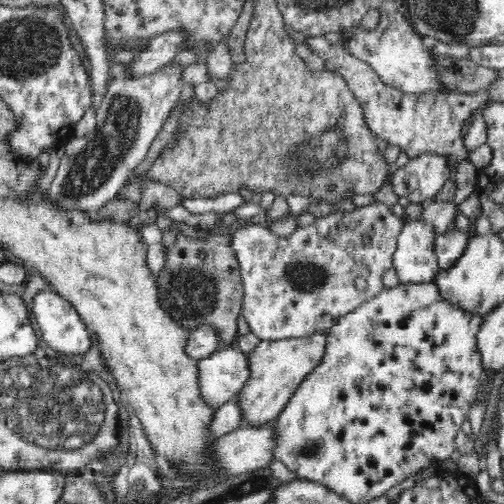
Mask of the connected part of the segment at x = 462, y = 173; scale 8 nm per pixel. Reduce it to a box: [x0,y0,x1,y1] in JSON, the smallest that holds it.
[305,35,490,208]

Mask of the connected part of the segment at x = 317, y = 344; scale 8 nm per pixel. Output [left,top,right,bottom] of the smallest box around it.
[237,332,327,425]

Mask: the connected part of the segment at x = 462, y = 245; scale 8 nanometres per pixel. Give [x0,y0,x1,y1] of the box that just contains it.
[436,230,473,271]

